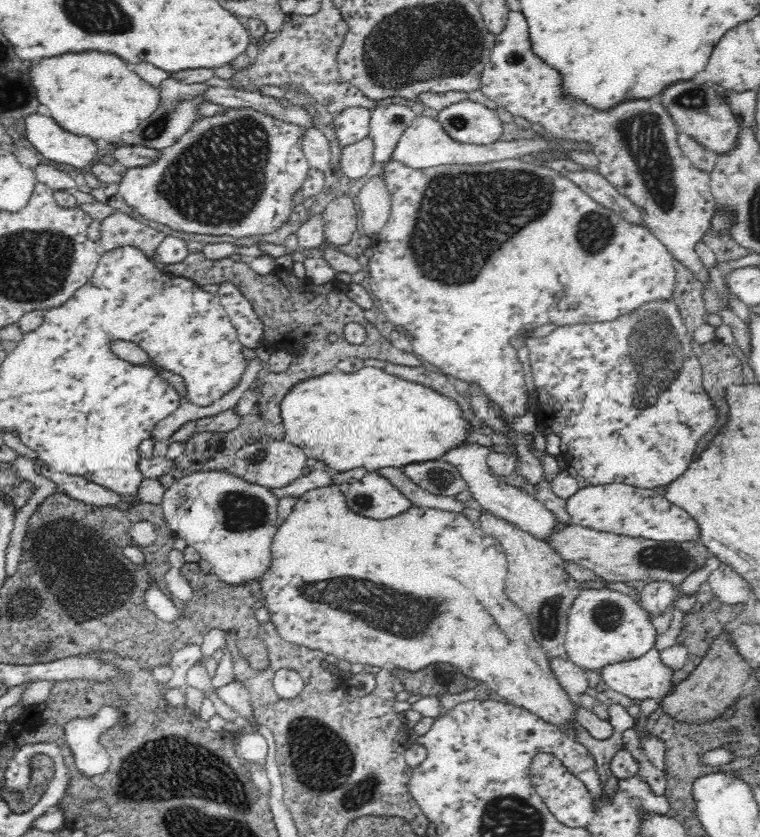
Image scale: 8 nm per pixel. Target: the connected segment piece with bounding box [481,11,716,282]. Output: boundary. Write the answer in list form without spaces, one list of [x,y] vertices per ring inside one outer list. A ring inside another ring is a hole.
[[[511,11],[508,14],[506,28],[496,38],[490,60],[484,66],[481,81],[481,91],[497,106],[506,108],[514,116],[523,116],[531,123],[539,122],[552,135],[568,137],[572,141],[580,139],[596,143],[594,152],[600,160],[596,171],[641,209],[642,222],[656,233],[656,237],[668,247],[674,258],[696,271],[702,277],[702,281],[708,280],[707,267],[697,255],[695,244],[707,233],[716,214],[710,174],[696,169],[693,162],[682,152],[677,144],[679,132],[676,121],[664,104],[656,102],[658,96],[652,100],[622,104],[612,112],[608,112],[608,116],[606,112],[596,114],[596,110],[590,110],[583,104],[559,98],[556,72],[552,72],[552,68],[532,54],[527,20],[518,11]]]

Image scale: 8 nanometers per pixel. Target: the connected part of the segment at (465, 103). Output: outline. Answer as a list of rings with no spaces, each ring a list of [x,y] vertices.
[[[468,98],[438,111],[437,121],[454,141],[484,146],[498,141],[502,121],[494,109]]]

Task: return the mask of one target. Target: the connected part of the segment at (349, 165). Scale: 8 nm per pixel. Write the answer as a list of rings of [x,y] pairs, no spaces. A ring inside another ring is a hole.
[[[372,135],[365,136],[358,142],[342,147],[342,164],[346,176],[352,179],[363,178],[370,173],[374,164],[374,154],[376,154],[376,143]]]

